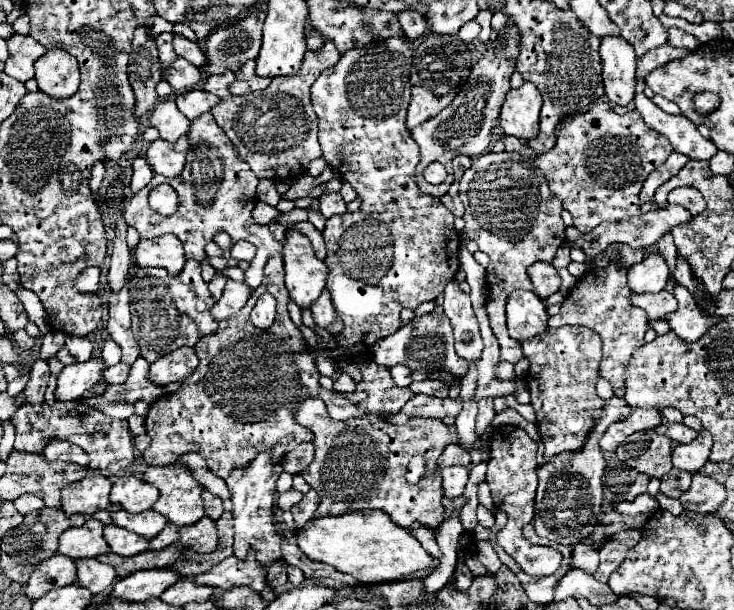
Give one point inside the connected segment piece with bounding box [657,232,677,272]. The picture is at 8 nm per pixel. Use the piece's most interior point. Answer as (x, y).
(666, 248)

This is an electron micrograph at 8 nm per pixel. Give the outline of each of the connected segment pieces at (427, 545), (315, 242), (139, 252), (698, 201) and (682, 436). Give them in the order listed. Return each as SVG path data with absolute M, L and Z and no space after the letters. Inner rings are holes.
M421 526L421 528L413 530L413 536L421 542L421 546L423 546L431 556L435 556L435 558L441 556L441 550L437 548L437 542L435 542L435 532L433 532L431 528Z
M297 222L297 224L293 224L291 228L295 228L295 230L299 230L301 234L305 234L305 236L311 240L311 246L313 246L313 250L315 250L315 256L321 258L321 260L325 260L327 248L325 248L323 234L321 234L311 222Z
M165 234L153 240L139 240L137 248L131 252L131 258L135 260L137 268L147 268L147 266L159 266L169 270L169 274L179 274L185 256L183 256L183 246L177 236Z
M681 186L681 188L675 188L673 192L669 192L667 196L667 202L669 204L681 204L683 208L687 208L693 216L695 214L701 214L705 210L705 200L701 196L701 192L689 188L689 186Z
M661 424L661 426L657 426L655 430L657 430L659 434L669 436L669 438L671 438L673 442L677 442L677 444L687 444L687 442L695 440L695 436L697 436L697 432L691 430L691 428L685 426L685 424Z

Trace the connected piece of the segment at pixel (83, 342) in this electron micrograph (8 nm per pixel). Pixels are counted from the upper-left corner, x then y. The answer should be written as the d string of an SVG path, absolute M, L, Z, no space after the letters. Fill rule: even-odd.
M67 336L65 348L79 362L89 360L91 352L93 352L93 344L91 344L91 340L87 336Z

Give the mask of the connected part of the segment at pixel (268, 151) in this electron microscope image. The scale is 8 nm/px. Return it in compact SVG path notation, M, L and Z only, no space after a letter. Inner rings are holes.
M327 40L321 48L305 52L305 60L299 74L287 78L277 76L273 78L273 84L269 84L265 90L247 96L233 96L229 92L229 84L235 80L233 72L225 72L221 76L213 74L207 78L205 92L211 92L221 100L217 108L211 110L211 114L237 148L239 158L249 164L257 178L267 178L275 184L293 182L299 174L305 174L309 170L311 160L321 156L321 148L317 142L319 120L313 112L309 90L317 74L337 64L339 58L341 54Z

